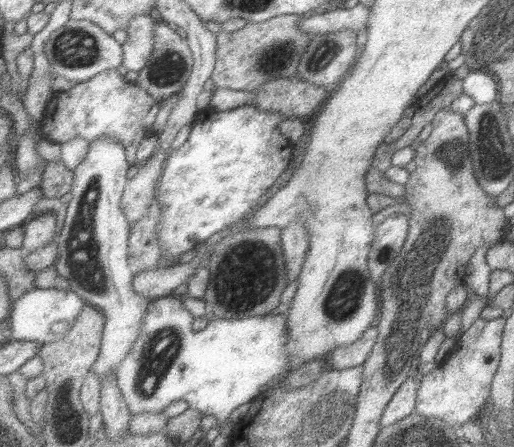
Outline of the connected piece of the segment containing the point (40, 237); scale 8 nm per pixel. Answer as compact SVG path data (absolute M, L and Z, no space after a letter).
M47 212L47 214L39 214L35 218L31 218L25 226L25 240L23 240L23 250L25 252L37 252L49 246L49 242L55 242L55 234L57 234L57 216L55 212Z

